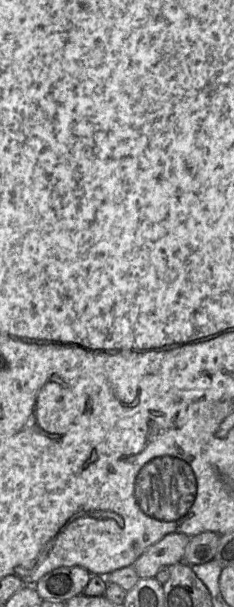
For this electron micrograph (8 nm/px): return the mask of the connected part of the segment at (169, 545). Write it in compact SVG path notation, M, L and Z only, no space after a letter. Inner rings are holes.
M182 533L167 534L143 552L134 563L134 570L141 579L153 578L162 566L182 562L190 538Z

